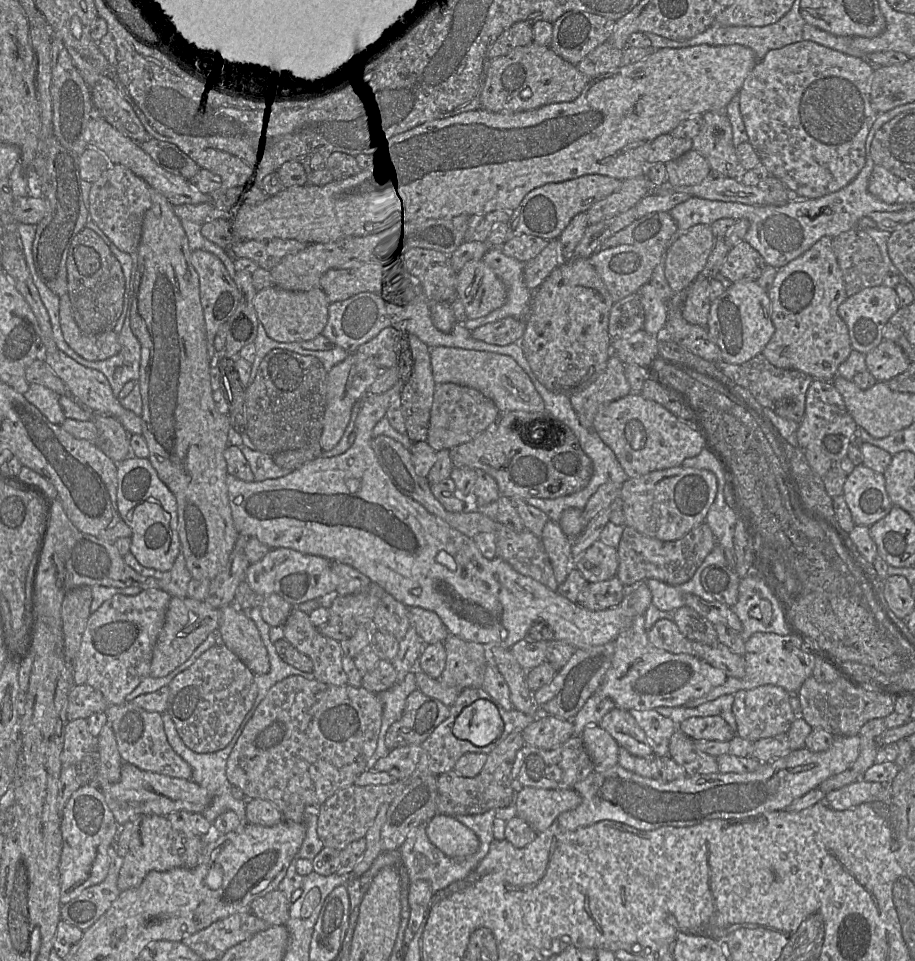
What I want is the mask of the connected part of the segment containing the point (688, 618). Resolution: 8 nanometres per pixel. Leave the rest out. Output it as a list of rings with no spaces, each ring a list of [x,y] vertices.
[[[684,605],[673,611],[679,631],[688,639],[707,645],[717,643],[715,626],[693,608]]]

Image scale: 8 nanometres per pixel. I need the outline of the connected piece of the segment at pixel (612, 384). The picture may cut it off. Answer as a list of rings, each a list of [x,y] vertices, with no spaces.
[[[611,352],[603,373],[584,390],[573,394],[570,400],[581,424],[594,430],[594,419],[598,411],[630,393],[625,364]]]

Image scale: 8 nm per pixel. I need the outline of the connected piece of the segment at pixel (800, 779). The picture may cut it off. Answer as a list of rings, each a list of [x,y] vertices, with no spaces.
[[[859,735],[835,736],[832,745],[826,751],[812,752],[806,747],[788,751],[777,759],[761,763],[761,766],[752,772],[687,775],[670,782],[643,777],[616,764],[604,771],[593,770],[586,779],[576,783],[573,790],[581,796],[581,803],[573,810],[561,813],[557,822],[562,828],[570,831],[602,820],[620,822],[639,830],[653,830],[662,826],[693,826],[714,819],[744,819],[784,810],[795,799],[818,787],[824,780],[851,768],[859,756],[860,744]]]

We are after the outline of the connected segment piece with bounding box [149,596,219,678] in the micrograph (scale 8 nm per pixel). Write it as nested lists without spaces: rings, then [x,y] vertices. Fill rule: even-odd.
[[[171,597],[166,611],[165,623],[153,648],[150,677],[165,677],[189,659],[195,649],[211,633],[217,633],[219,612],[204,601]]]

